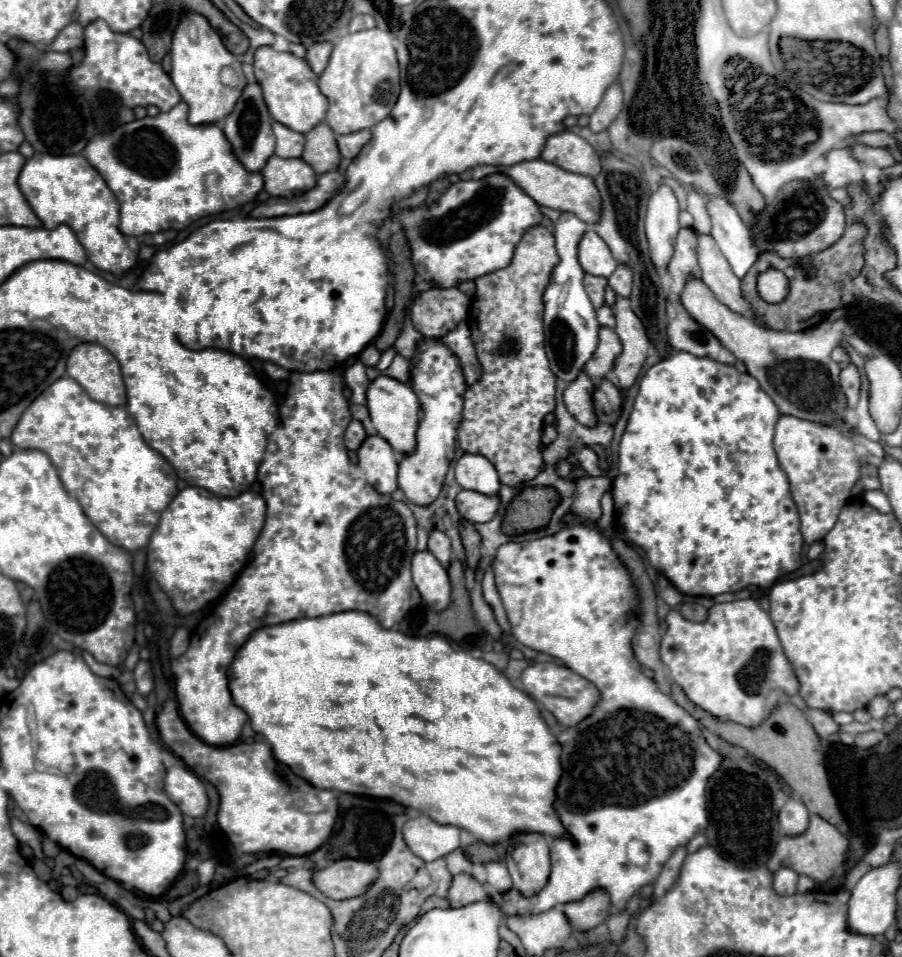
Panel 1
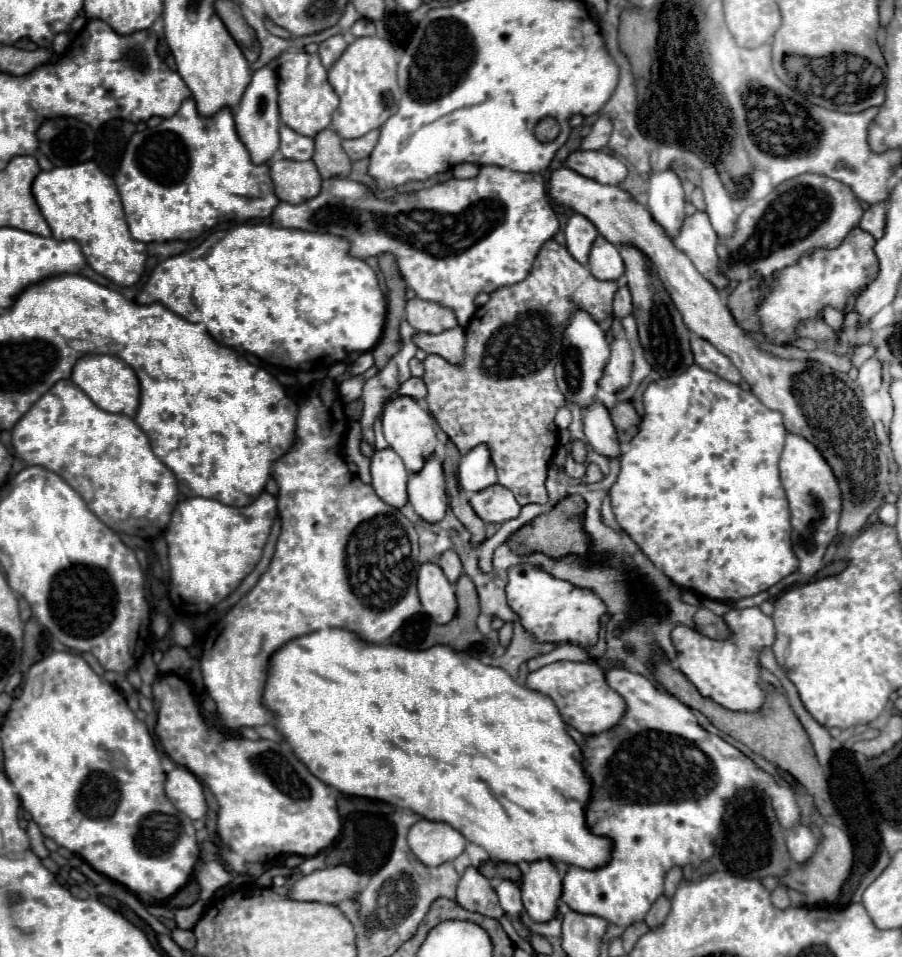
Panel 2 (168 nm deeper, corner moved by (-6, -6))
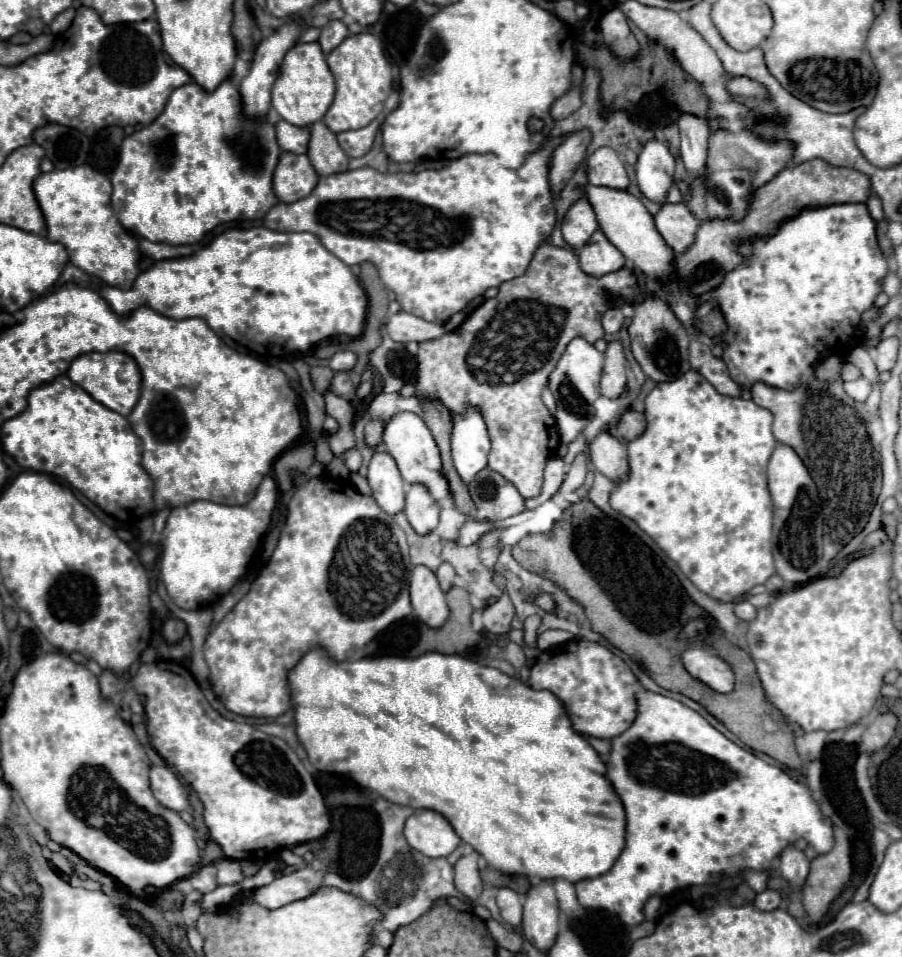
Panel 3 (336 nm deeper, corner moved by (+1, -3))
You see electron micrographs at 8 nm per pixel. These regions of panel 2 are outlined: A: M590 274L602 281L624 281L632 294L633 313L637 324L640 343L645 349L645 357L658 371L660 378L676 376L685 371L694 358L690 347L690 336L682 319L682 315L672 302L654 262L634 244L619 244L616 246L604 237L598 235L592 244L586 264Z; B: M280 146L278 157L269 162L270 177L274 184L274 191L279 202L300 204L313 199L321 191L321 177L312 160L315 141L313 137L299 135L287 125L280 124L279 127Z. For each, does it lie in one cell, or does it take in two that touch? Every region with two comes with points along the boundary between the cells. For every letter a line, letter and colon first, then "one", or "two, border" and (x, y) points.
A: two, border (618, 246), (624, 268), (623, 279)
B: two, border (279, 156), (291, 160), (310, 160)

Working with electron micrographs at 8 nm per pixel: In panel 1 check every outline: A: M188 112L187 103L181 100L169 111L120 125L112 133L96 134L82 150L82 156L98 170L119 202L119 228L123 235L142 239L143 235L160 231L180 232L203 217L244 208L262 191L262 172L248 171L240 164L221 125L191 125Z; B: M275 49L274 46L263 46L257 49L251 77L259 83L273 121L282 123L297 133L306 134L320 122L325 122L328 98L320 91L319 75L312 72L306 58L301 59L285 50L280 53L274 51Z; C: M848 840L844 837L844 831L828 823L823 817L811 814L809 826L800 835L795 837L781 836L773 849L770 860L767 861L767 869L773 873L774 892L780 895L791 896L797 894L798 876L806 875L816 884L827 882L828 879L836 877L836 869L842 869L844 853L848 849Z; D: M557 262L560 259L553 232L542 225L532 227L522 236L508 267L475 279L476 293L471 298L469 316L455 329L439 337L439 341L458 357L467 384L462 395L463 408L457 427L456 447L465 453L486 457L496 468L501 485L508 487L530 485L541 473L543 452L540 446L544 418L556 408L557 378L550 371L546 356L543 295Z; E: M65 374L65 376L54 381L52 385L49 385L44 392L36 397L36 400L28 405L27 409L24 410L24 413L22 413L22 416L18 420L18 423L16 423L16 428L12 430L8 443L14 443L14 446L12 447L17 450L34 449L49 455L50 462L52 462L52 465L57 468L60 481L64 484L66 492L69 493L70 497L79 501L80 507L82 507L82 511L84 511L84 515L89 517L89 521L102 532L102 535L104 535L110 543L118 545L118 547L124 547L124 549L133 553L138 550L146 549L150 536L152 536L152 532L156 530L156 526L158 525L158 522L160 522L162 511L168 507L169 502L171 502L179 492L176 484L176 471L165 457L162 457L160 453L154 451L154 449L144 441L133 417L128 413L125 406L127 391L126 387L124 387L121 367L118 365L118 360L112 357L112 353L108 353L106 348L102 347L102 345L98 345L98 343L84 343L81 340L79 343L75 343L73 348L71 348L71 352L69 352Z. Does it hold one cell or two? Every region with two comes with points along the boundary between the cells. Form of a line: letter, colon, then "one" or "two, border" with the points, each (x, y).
A: one
B: one
C: two, border (773, 874), (778, 869), (787, 867), (791, 868), (798, 875)
D: two, border (465, 321), (470, 332), (477, 362), (481, 368), (479, 378), (467, 386)
E: two, border (66, 376), (73, 378), (95, 400), (112, 406), (125, 406)

